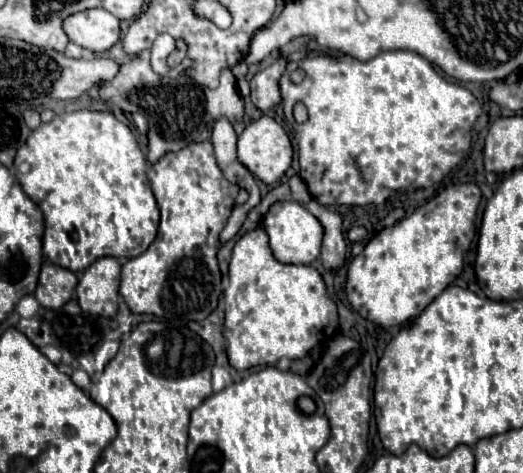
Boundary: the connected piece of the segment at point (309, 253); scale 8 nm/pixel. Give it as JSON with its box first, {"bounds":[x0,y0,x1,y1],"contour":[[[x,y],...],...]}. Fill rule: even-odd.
{"bounds":[261,202,323,264],"contour":[[[275,202],[261,222],[261,228],[269,236],[273,256],[283,264],[311,264],[321,252],[323,226],[321,222],[299,202]]]}

